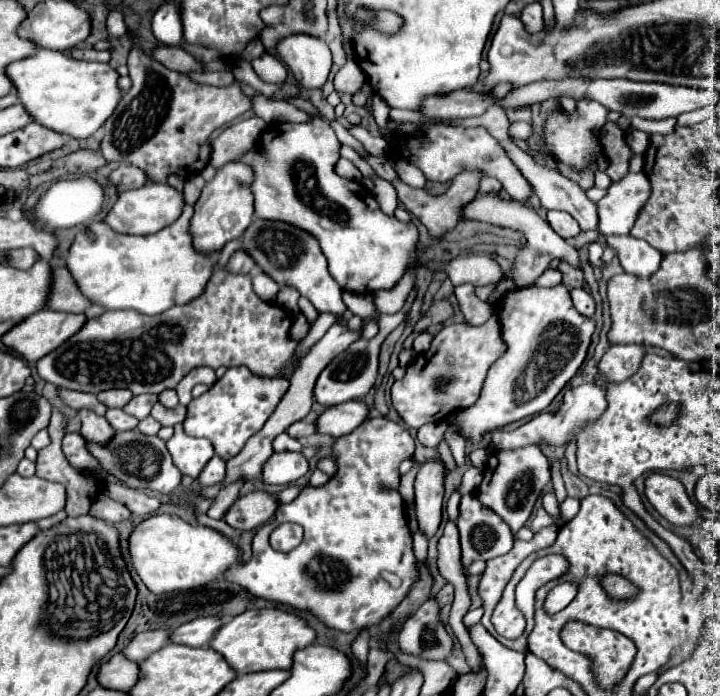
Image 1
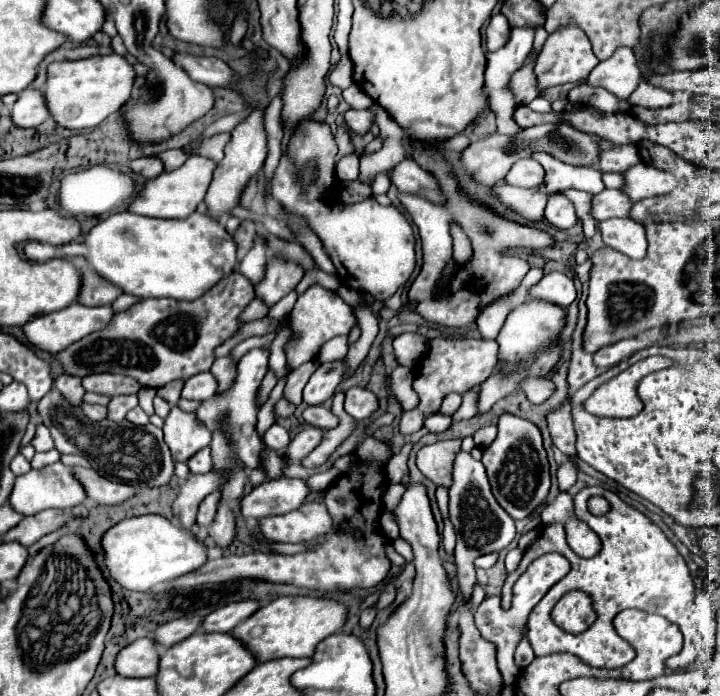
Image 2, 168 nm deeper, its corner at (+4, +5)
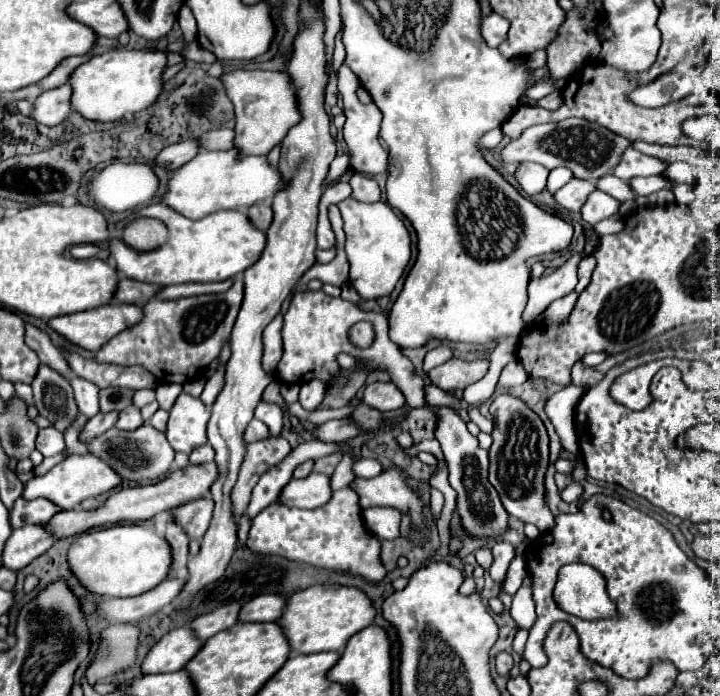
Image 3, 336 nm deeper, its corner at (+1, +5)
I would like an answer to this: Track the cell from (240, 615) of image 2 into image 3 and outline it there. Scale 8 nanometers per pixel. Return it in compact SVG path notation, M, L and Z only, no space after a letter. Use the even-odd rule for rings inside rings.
M261 594L245 602L239 610L239 622L275 622L285 606L285 598L277 594Z

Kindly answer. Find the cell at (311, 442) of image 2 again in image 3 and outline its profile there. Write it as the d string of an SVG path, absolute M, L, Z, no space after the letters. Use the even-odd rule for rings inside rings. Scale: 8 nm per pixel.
M341 418L341 420L329 420L317 426L313 432L313 438L319 442L341 442L357 436L359 432L361 428L357 428L355 422L351 422L349 418Z

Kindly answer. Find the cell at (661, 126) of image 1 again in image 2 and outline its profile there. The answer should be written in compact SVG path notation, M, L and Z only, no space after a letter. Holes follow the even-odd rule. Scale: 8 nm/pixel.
M644 80L644 84L640 84L632 96L630 96L632 106L648 106L648 108L662 108L674 102L674 96L666 90L660 90L658 86L652 86L650 82Z

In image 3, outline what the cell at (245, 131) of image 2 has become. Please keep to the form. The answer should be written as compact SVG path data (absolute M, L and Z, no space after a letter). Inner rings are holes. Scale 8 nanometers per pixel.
M231 70L221 74L221 80L235 108L235 148L239 150L239 158L267 156L301 118L287 72Z

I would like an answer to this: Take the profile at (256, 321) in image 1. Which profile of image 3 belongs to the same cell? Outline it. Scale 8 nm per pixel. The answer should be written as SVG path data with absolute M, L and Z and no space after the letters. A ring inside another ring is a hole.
M235 276L233 286L223 294L191 296L179 300L153 298L143 306L143 318L113 336L95 352L97 362L143 366L159 382L185 384L193 376L201 376L213 358L219 356L223 342L229 340L237 312L243 302L243 278Z

